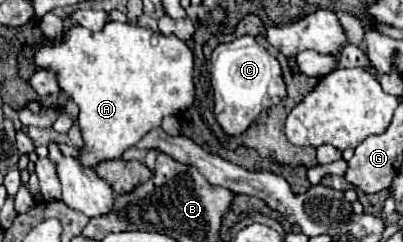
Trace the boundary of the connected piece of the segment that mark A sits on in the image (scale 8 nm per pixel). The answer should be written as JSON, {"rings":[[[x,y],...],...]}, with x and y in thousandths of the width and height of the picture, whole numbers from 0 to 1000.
{"rings":[[[270,87],[256,128],[226,136],[211,112],[176,112],[151,178],[127,178],[87,219],[97,285],[132,285],[146,318],[146,360],[191,426],[191,508],[206,558],[206,607],[196,616],[196,665],[206,690],[236,698],[256,665],[300,657],[305,624],[330,607],[365,541],[400,517],[404,483],[439,483],[479,434],[479,211],[434,145],[385,136],[370,112],[330,95]]]}

